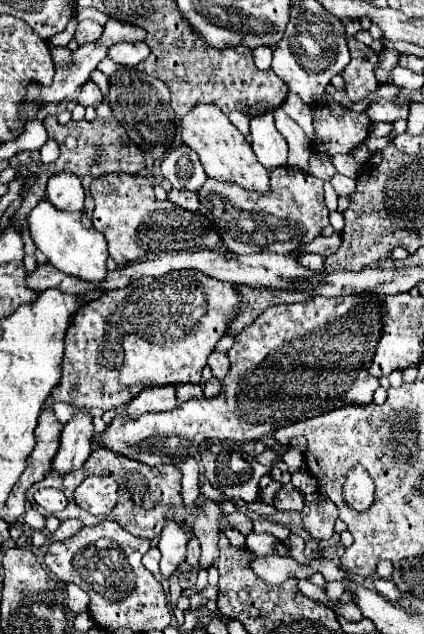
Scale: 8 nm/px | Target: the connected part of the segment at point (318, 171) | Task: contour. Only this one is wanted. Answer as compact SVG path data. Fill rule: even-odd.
M312 152L308 172L314 174L314 176L318 176L318 178L326 182L330 181L332 176L336 174L336 168L334 168L334 164L332 164L330 158L322 156L322 152Z

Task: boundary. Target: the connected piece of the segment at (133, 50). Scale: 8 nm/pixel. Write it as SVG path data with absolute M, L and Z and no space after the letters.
M124 42L124 44L114 44L114 48L110 48L108 56L122 66L136 66L138 62L142 62L144 58L148 58L150 48L146 42Z

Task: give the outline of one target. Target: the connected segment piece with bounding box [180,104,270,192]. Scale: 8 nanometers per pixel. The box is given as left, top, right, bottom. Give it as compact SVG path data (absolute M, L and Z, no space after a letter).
M196 104L194 110L190 110L182 118L180 128L182 128L182 142L198 152L208 178L230 180L246 190L256 190L256 192L270 190L268 170L262 168L262 164L256 160L252 152L250 142L238 132L236 126L230 124L228 116L216 104Z

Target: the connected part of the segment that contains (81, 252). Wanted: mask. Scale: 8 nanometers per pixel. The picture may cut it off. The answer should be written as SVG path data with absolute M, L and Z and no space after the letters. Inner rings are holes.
M42 198L28 214L28 230L36 248L58 270L90 282L100 282L106 276L106 240L96 228L92 228L92 220L84 212L62 212L54 208L46 198Z

